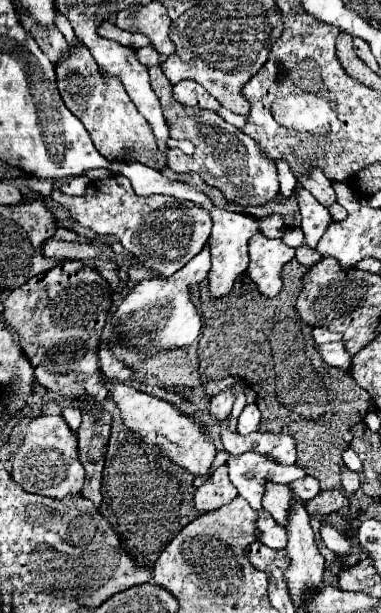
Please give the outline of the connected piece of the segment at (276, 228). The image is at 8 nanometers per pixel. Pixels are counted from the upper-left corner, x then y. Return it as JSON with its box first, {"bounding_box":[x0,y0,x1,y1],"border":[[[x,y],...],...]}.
{"bounding_box":[258,215,284,239],"border":[[[272,215],[268,219],[260,219],[258,223],[260,223],[262,235],[266,235],[266,237],[274,239],[274,237],[282,237],[284,235],[284,223],[282,223],[280,215]]]}

